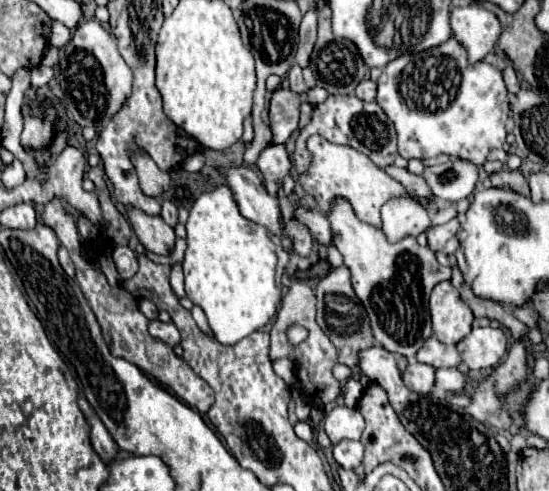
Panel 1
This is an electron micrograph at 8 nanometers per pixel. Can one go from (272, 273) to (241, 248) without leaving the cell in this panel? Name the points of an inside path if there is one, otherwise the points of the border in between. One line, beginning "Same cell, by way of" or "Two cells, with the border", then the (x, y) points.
Same cell, by way of (251, 267)

